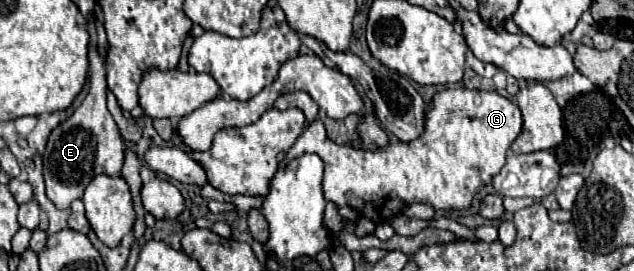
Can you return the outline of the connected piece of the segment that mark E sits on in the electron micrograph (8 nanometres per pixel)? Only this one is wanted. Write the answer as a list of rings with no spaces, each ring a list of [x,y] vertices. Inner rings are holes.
[[[91,45],[89,49],[89,65],[91,65],[91,89],[87,97],[83,99],[81,107],[55,131],[49,135],[47,149],[43,153],[43,175],[45,175],[45,191],[51,203],[59,209],[69,209],[75,199],[83,197],[85,187],[91,183],[93,177],[99,173],[105,175],[117,175],[123,167],[123,139],[119,133],[117,123],[113,121],[105,91],[105,61],[97,53],[97,45]]]

